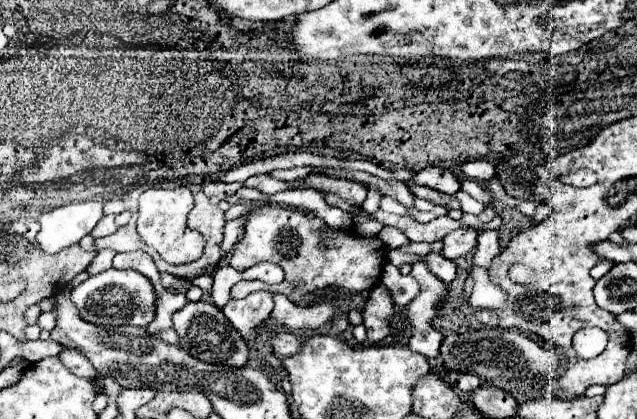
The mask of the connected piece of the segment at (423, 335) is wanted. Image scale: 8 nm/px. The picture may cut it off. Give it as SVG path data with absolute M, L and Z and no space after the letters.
M424 261L412 263L412 277L420 283L420 295L412 299L406 307L406 321L412 327L410 349L424 353L428 359L438 357L438 347L442 345L442 333L432 329L432 319L440 315L440 307L446 301L446 283L434 277Z

